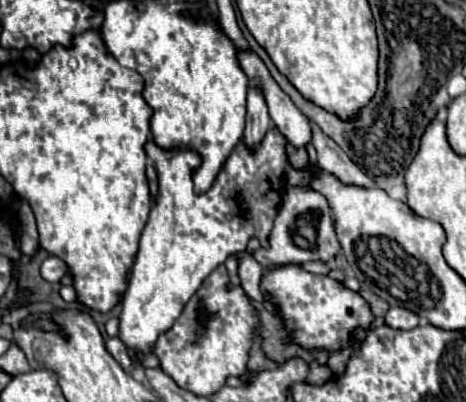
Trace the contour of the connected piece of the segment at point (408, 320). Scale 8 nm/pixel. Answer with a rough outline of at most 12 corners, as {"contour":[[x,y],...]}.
{"contour":[[389,308],[387,326],[411,330],[419,324],[407,308]]}

